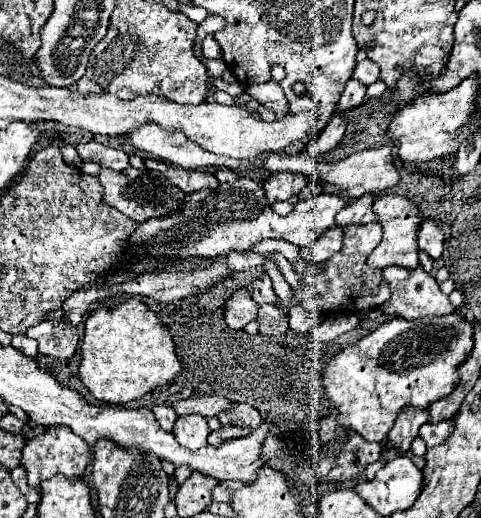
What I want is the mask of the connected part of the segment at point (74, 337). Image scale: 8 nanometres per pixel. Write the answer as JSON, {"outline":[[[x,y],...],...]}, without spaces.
{"outline":[[[53,319],[43,321],[41,325],[35,325],[27,329],[27,335],[39,341],[39,353],[55,359],[71,359],[79,345],[79,333],[77,327],[69,323],[69,319]]]}

